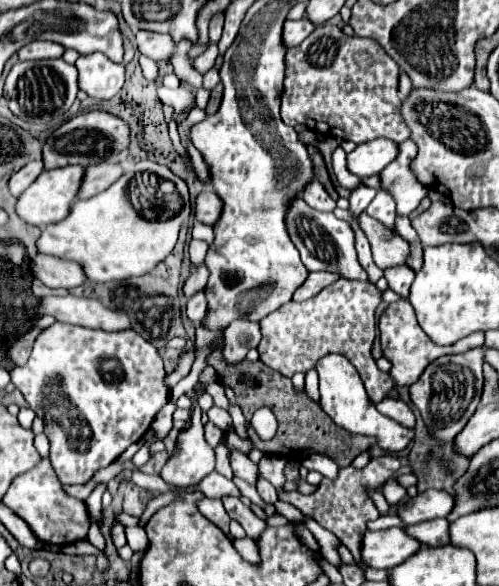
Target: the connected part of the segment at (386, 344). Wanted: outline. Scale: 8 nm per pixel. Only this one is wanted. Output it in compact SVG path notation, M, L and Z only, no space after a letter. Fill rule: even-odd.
M395 301L391 303L385 313L379 319L379 331L381 331L381 349L383 349L383 357L387 357L393 365L393 371L389 371L389 375L393 375L393 383L395 387L409 387L413 381L417 381L421 377L421 373L425 371L425 367L435 361L441 355L451 355L451 353L463 353L467 349L473 347L483 347L483 333L473 333L467 335L465 339L459 339L453 345L437 345L433 343L425 331L419 327L417 319L415 319L415 311L411 307L409 301Z

